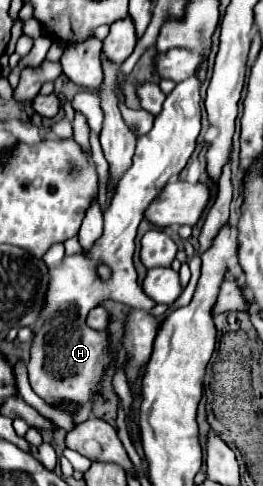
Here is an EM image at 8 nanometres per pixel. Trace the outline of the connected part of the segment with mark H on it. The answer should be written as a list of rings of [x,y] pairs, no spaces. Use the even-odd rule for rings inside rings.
[[[196,69],[196,73],[192,77],[186,77],[184,81],[180,81],[166,95],[164,109],[154,119],[152,131],[142,135],[142,137],[138,137],[132,165],[124,173],[124,177],[120,179],[110,207],[104,211],[104,233],[100,235],[100,239],[90,249],[86,249],[84,253],[76,253],[76,255],[64,257],[60,267],[48,269],[48,275],[50,275],[50,281],[48,281],[48,305],[44,307],[44,313],[40,313],[40,323],[34,321],[30,325],[34,337],[32,337],[30,363],[28,363],[30,387],[48,405],[54,405],[54,407],[76,407],[78,409],[78,407],[90,403],[94,399],[94,395],[100,391],[100,383],[102,383],[102,377],[104,377],[106,369],[114,361],[112,347],[110,347],[110,337],[104,331],[92,331],[88,327],[88,323],[86,323],[86,317],[88,317],[90,309],[98,307],[106,299],[112,299],[112,301],[146,311],[151,310],[157,304],[150,297],[146,297],[146,293],[140,289],[140,283],[138,283],[138,275],[136,275],[133,261],[136,229],[138,229],[138,225],[142,221],[144,207],[152,201],[152,197],[156,197],[160,193],[160,189],[166,185],[166,181],[172,175],[178,175],[184,169],[184,165],[188,163],[190,155],[194,153],[194,145],[196,145],[198,133],[200,133],[200,79],[198,79],[198,69]],[[98,265],[108,265],[112,275],[108,279],[102,279],[98,275],[98,271],[96,271]]]

